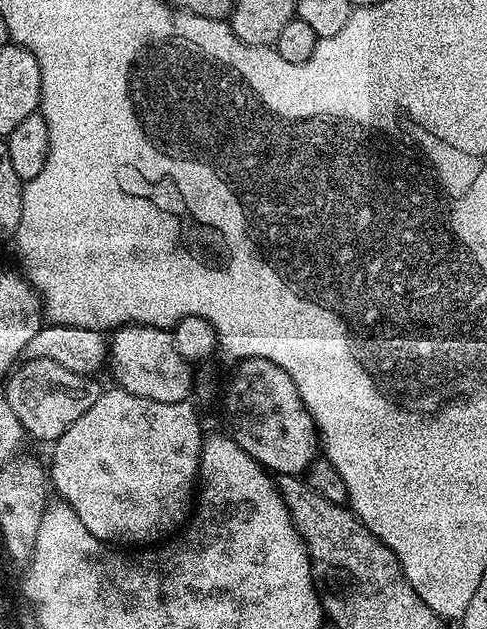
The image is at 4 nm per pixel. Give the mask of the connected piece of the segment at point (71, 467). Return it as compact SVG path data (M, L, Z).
M120 388L112 389L101 392L98 399L95 400L95 404L91 405L91 408L87 409L87 412L84 412L79 420L75 420L60 438L52 443L53 470L51 466L51 486L52 489L54 486L61 493L58 494L60 501L67 503L75 512L75 516L79 516L79 520L83 520L83 528L87 528L87 532L91 532L91 536L95 536L99 541L110 544L125 544L121 542L153 544L166 536L172 535L186 521L187 515L190 513L191 499L195 494L195 483L199 478L197 469L201 463L201 443L203 441L201 422L197 419L196 412L189 407L190 403L188 401L163 404L159 400L147 400L143 396L129 394L126 390Z

